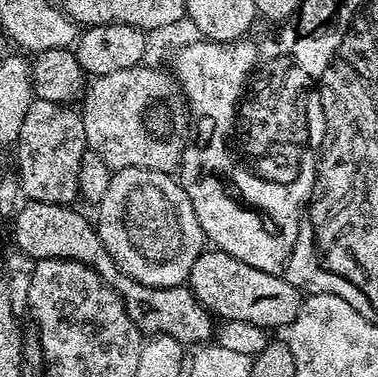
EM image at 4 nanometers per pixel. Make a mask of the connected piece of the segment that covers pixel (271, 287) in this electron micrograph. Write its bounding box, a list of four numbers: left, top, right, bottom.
[187,248,303,332]

